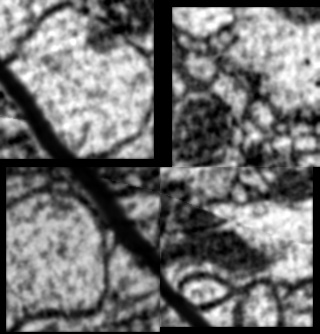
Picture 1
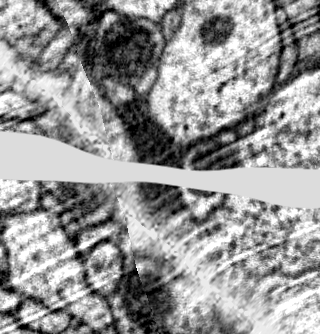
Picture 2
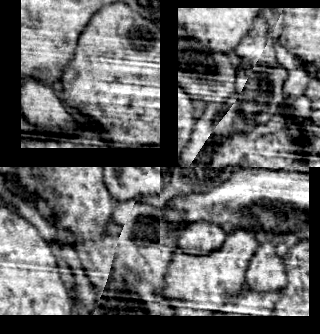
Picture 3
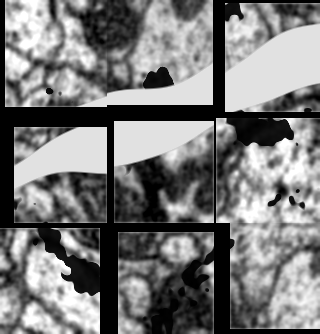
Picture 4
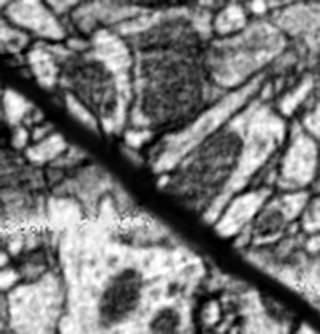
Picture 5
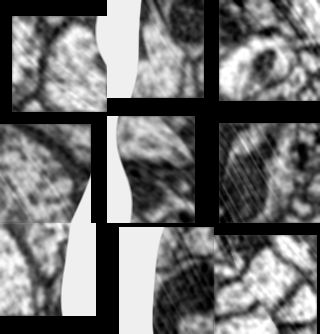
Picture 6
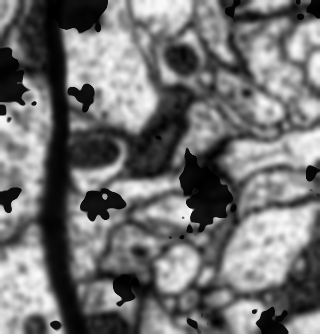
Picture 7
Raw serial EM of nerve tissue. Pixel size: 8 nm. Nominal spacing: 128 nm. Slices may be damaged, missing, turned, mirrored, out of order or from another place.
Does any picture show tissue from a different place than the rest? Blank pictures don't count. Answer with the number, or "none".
5

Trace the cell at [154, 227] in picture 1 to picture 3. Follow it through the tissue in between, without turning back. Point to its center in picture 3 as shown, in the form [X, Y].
[154, 181]

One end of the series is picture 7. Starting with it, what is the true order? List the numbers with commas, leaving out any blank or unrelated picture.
7, 2, 4, 6, 3, 1

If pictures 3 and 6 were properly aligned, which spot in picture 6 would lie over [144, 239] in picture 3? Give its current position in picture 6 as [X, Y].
[180, 297]

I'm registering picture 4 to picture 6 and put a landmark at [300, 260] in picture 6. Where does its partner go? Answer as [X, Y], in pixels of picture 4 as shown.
[39, 271]

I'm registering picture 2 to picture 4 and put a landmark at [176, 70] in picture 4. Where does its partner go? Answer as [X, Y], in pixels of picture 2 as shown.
[197, 100]

